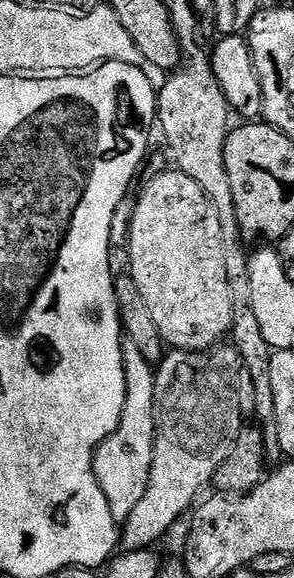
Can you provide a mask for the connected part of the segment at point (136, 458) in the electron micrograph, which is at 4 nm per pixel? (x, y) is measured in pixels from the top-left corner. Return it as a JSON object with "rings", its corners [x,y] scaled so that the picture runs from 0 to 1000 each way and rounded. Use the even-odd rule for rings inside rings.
{"rings":[[[480,619],[439,621],[429,644],[429,682],[456,682],[456,696],[422,699],[415,735],[381,754],[347,763],[320,782],[320,815],[391,898],[425,900],[449,879],[490,858],[497,824],[524,787],[524,649],[490,637]]]}

